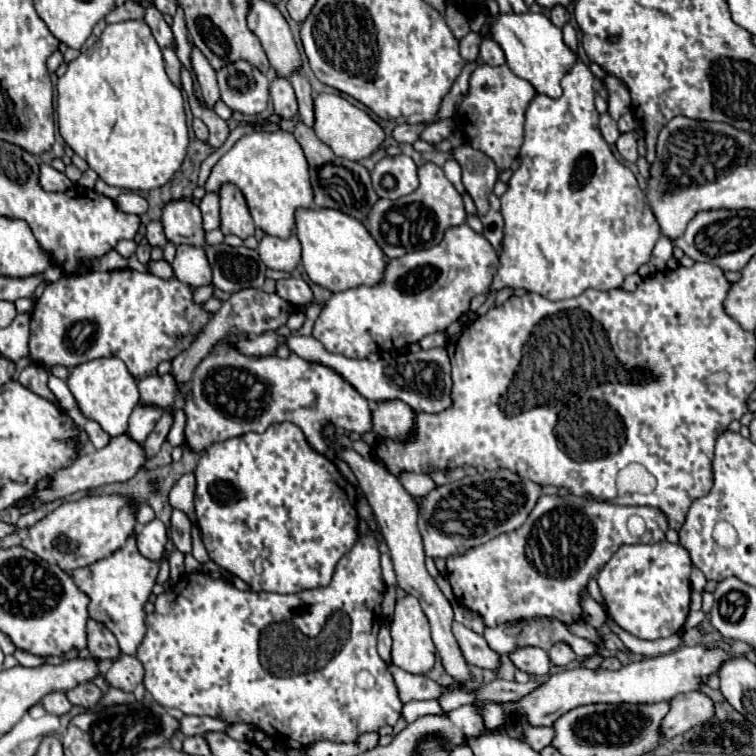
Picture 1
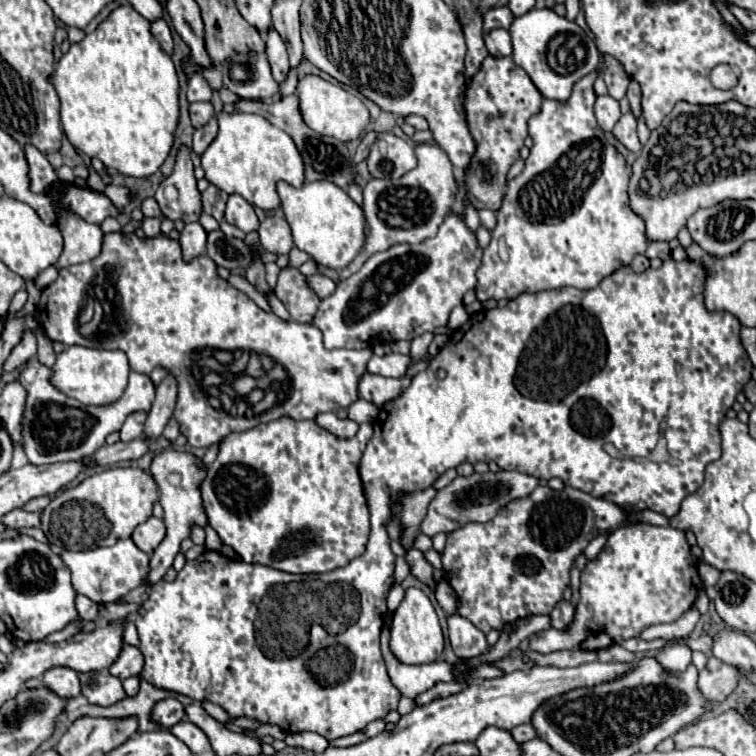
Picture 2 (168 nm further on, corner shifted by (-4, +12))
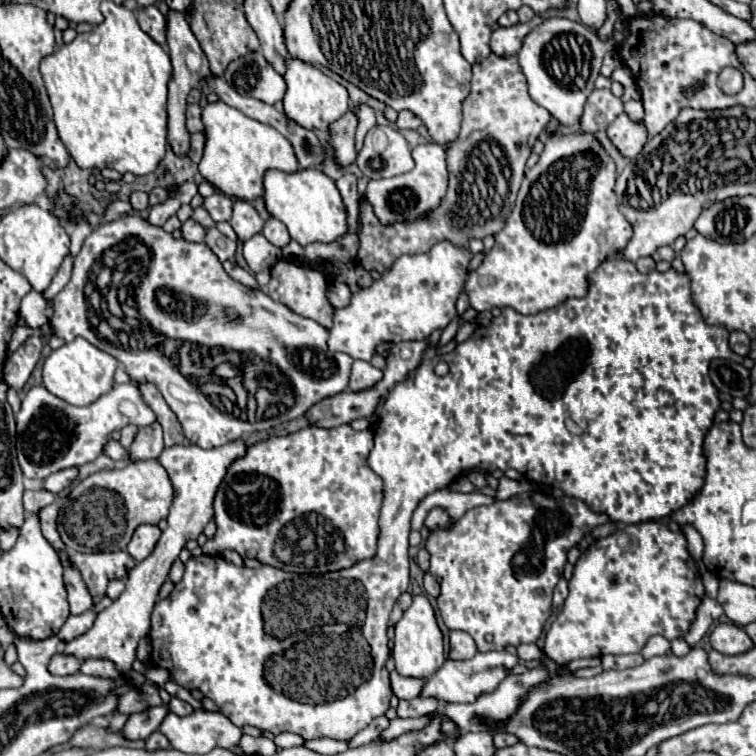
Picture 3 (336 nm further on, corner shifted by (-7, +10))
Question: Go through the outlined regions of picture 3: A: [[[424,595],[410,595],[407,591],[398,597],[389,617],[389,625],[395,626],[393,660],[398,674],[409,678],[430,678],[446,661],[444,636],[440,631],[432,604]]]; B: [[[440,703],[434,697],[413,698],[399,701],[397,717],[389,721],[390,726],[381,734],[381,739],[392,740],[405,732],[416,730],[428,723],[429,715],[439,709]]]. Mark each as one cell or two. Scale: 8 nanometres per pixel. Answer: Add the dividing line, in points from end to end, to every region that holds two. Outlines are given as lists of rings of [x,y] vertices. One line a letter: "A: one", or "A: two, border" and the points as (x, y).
A: two, border (413, 596), (411, 603), (393, 625)
B: two, border (428, 716), (412, 717), (397, 717)

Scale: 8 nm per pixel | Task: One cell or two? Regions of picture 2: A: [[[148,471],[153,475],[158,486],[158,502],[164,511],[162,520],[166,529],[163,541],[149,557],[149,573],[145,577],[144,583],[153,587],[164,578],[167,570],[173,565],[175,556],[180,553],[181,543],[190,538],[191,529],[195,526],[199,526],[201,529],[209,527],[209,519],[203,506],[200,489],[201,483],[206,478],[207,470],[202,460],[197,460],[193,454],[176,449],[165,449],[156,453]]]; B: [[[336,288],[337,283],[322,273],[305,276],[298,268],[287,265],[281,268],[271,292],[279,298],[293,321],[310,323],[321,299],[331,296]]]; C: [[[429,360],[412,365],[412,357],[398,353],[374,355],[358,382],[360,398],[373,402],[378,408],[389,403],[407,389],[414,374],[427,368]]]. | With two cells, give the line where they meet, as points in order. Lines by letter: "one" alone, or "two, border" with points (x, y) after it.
A: one
B: two, border (306, 276), (305, 281), (308, 286), (320, 299)
C: two, border (412, 366), (400, 377), (388, 377), (366, 371)

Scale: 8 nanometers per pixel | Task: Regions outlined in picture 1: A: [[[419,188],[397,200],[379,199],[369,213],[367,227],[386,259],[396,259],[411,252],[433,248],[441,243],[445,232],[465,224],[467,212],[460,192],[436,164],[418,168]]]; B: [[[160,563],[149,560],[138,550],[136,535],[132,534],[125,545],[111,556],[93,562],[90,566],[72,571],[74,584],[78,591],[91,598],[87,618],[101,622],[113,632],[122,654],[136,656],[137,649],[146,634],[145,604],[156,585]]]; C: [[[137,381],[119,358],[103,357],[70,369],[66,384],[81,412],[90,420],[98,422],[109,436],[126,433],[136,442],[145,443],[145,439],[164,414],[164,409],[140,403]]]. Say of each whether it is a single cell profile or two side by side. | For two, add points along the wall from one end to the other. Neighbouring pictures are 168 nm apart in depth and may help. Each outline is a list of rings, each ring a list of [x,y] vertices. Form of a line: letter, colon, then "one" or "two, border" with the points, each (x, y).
A: one
B: one
C: two, border (140, 403), (132, 410), (128, 417), (126, 433)

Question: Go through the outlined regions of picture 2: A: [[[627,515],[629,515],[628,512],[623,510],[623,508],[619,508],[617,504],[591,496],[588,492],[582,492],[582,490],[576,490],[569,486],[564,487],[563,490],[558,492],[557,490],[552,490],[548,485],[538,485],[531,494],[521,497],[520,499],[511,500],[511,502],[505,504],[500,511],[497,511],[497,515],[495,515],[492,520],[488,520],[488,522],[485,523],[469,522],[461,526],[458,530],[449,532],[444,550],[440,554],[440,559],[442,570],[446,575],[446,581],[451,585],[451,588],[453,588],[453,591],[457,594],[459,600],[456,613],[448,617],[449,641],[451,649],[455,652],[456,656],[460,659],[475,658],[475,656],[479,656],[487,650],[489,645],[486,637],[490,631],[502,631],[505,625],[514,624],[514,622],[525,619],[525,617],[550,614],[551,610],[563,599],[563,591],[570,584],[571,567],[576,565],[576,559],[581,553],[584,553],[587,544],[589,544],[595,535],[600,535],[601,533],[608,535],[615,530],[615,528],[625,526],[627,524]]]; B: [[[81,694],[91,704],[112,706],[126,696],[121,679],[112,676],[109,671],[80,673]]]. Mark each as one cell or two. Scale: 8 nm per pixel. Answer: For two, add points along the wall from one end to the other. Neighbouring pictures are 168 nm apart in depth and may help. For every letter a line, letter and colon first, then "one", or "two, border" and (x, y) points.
A: two, border (456, 614), (460, 614), (468, 619), (486, 636)
B: one

